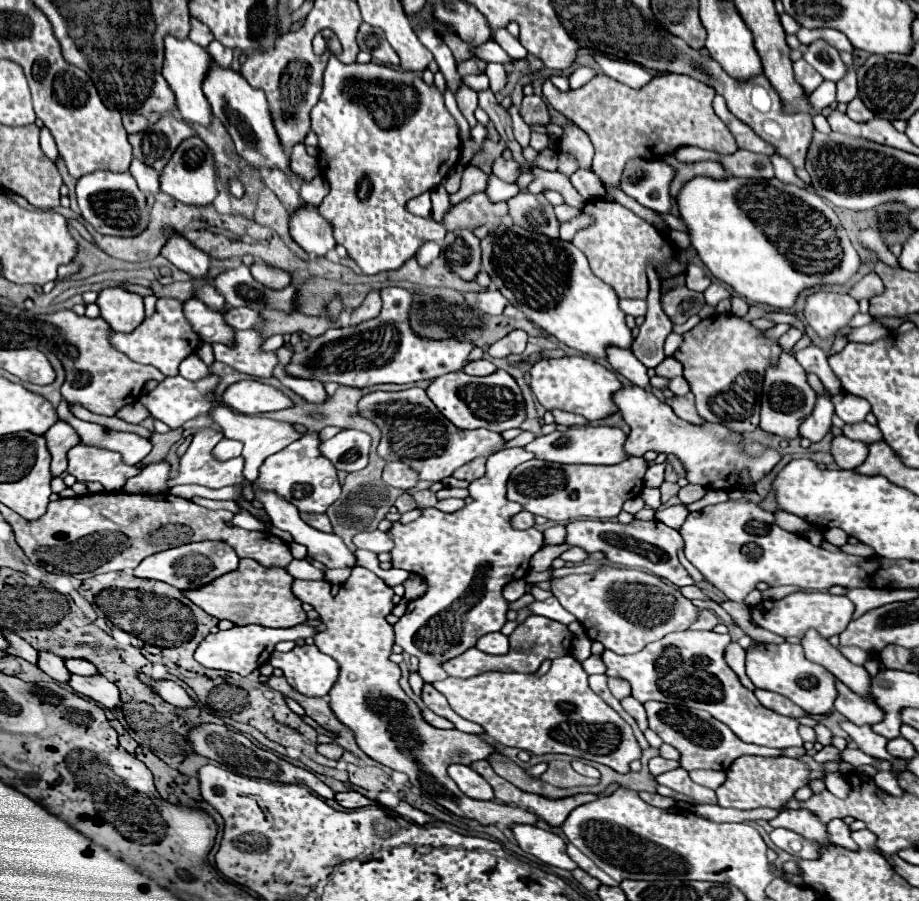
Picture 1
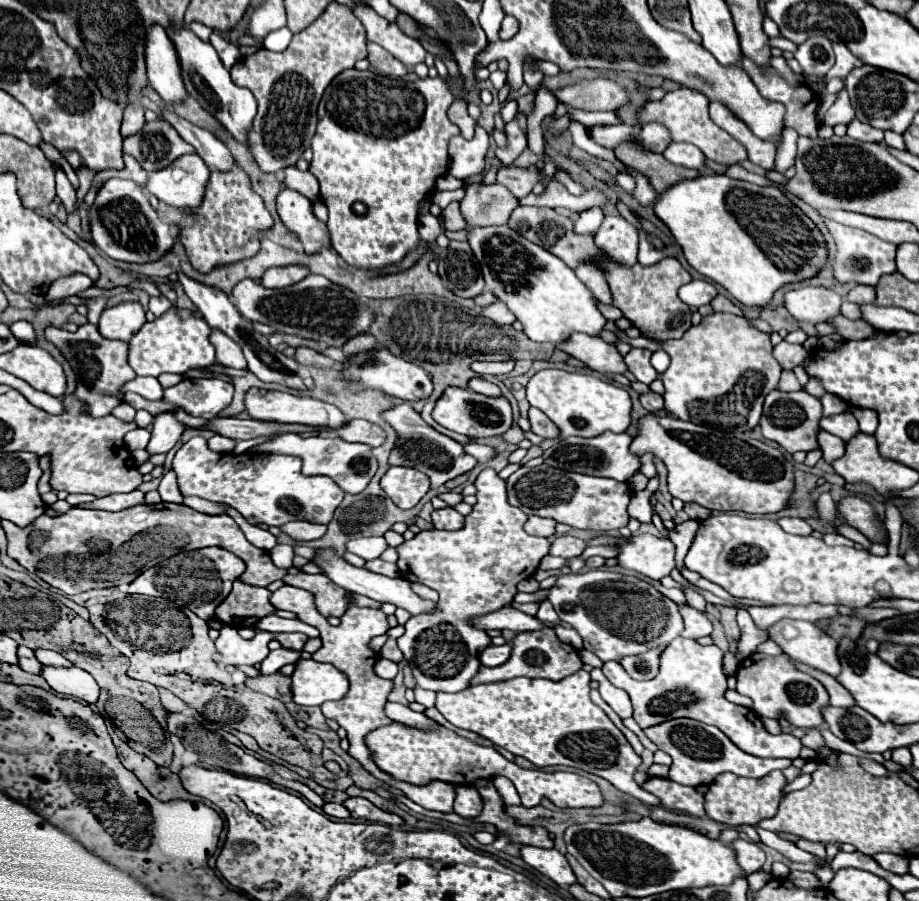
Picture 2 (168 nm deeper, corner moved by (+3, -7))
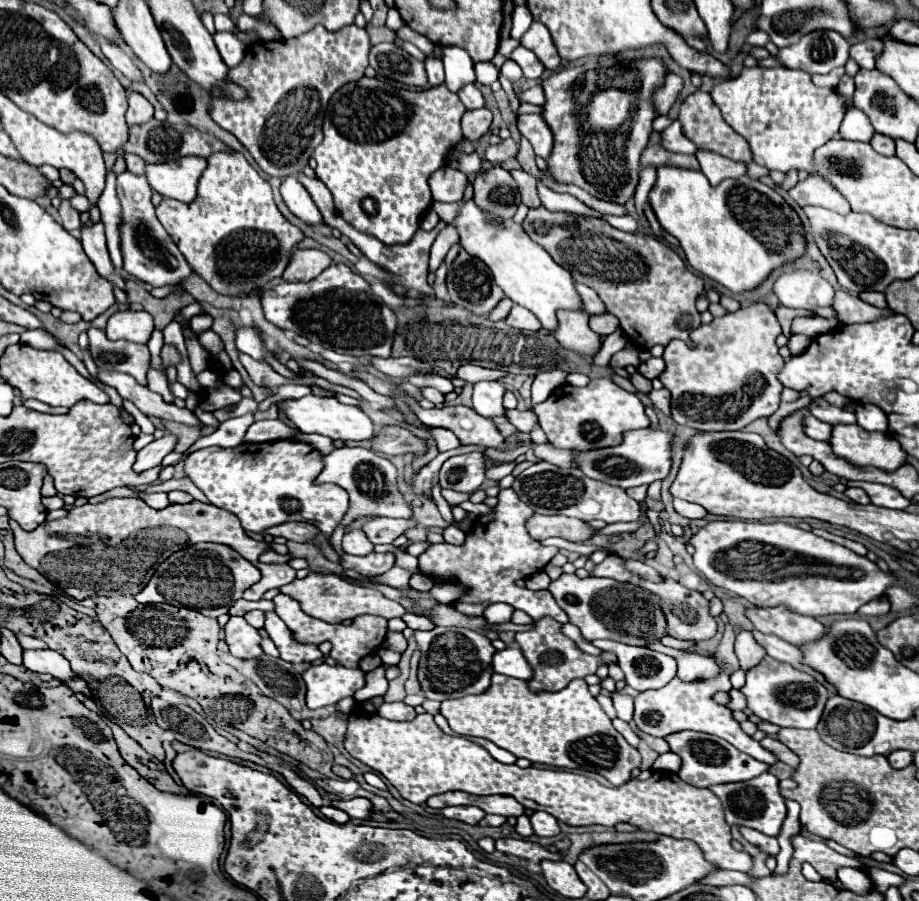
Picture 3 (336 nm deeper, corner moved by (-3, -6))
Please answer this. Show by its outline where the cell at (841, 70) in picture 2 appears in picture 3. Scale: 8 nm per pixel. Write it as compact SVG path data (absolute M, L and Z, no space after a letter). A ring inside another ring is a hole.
M863 40L849 48L849 58L857 62L859 68L873 70L875 68L875 56L879 54L879 40Z

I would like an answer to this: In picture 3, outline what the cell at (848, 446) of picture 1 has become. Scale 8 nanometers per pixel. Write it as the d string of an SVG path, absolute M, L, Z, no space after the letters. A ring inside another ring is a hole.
M805 416L805 432L807 436L811 436L813 440L825 440L829 442L831 440L831 432L833 432L833 426L817 420L815 416Z

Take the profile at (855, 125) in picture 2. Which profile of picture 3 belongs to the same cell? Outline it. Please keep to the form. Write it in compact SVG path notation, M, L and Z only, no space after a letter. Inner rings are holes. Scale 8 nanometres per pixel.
M879 132L873 134L871 146L873 146L879 154L895 154L895 140L889 138L889 136L883 136L883 134L879 134Z

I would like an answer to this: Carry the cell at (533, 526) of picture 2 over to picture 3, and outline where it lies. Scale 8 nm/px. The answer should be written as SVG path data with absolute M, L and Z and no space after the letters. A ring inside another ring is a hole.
M533 514L527 522L527 532L535 540L545 540L549 536L559 536L569 542L585 542L593 536L593 528L577 518L569 516L543 516Z

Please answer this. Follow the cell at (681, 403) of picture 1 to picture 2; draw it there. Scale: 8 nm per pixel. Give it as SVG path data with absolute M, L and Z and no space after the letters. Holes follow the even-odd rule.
M653 391L641 393L641 395L639 395L639 401L641 401L641 405L643 405L647 411L651 411L651 413L663 409L663 397L657 395L657 393L653 393Z

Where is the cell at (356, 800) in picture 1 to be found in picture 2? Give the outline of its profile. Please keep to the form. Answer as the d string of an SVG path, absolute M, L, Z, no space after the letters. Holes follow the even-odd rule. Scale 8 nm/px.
M325 803L323 813L329 817L335 817L335 819L349 819L349 811L339 803Z

